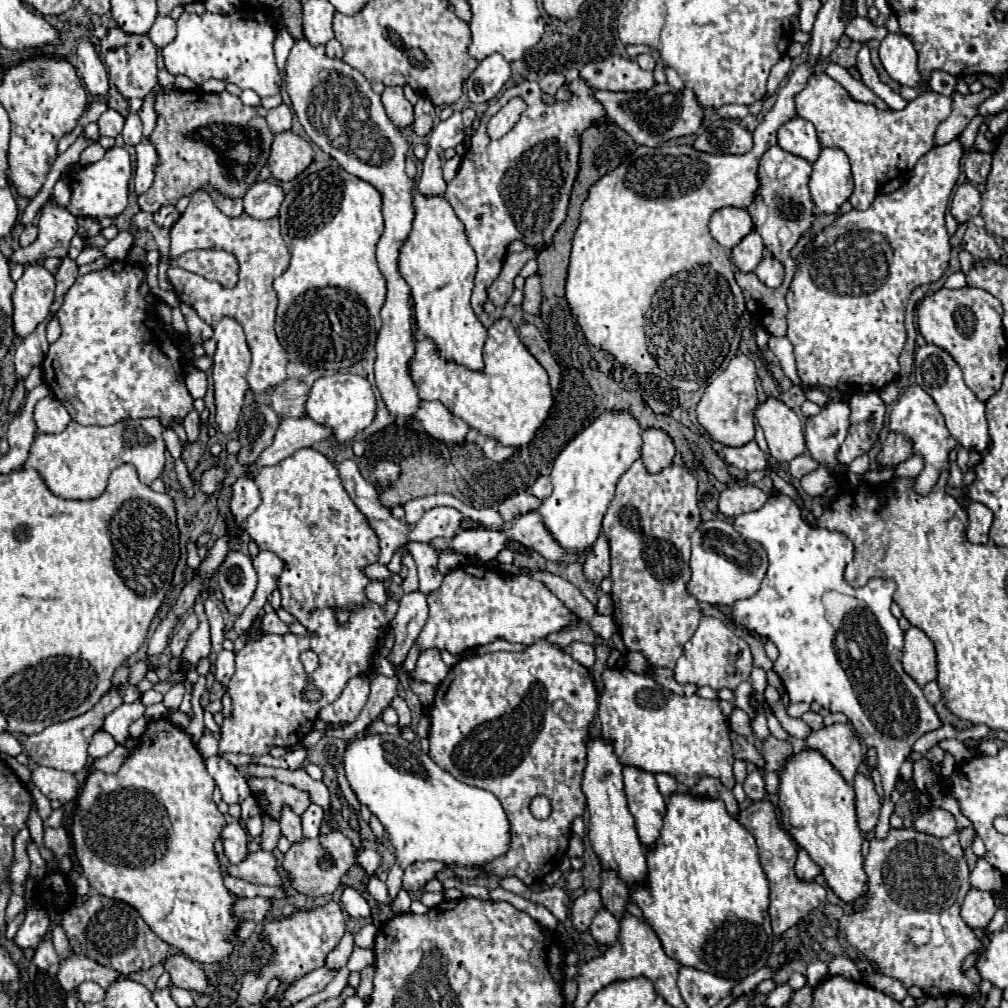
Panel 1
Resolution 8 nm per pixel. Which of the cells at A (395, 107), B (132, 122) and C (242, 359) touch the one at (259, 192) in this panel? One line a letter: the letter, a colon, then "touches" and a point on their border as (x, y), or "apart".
A: apart
B: apart
C: apart

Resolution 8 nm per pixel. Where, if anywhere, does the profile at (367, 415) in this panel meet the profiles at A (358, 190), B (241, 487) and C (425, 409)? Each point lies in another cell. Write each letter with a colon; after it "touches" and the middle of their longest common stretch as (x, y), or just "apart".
A: touches (337, 371)
B: apart
C: apart

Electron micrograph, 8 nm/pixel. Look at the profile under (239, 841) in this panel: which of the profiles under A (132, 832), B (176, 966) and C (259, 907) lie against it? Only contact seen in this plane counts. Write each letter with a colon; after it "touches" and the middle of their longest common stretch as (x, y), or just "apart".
A: touches (222, 829)
B: apart
C: apart

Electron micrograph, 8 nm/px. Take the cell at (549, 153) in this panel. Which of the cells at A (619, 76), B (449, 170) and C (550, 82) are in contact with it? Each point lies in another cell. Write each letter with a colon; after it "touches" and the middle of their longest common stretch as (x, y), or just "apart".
A: touches (586, 82)
B: touches (456, 171)
C: touches (539, 89)

